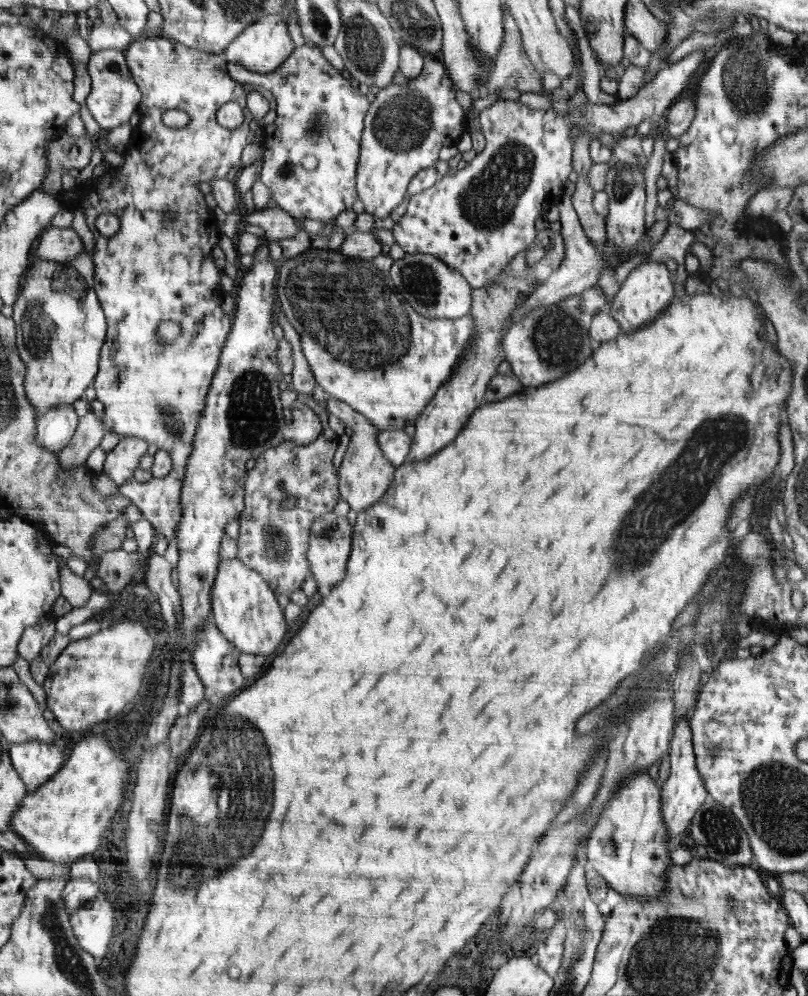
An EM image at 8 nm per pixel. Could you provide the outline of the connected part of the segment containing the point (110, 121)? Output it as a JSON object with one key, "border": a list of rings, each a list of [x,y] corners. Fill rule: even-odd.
{"border":[[[114,48],[92,51],[87,66],[92,78],[92,91],[86,105],[94,120],[98,122],[101,132],[110,132],[128,121],[132,122],[140,111],[142,92],[134,81],[124,51]]]}

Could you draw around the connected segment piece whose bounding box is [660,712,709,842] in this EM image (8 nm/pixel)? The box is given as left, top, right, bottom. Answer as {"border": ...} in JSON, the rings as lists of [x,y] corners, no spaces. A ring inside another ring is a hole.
{"border":[[[691,712],[685,714],[681,721],[677,723],[668,754],[671,773],[669,778],[660,784],[662,811],[664,811],[665,824],[669,825],[670,842],[675,842],[678,834],[682,834],[688,828],[688,824],[693,822],[692,818],[709,796],[697,769],[697,757],[693,748],[693,731],[689,727],[690,716]]]}

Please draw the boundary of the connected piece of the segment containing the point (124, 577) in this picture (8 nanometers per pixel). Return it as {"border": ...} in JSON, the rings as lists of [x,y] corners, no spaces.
{"border":[[[121,549],[99,555],[95,577],[104,582],[102,591],[119,594],[124,590],[141,569],[141,556],[138,552],[128,554]]]}

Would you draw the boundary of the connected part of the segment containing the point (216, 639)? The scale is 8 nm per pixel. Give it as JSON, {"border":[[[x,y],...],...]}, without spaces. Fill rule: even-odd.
{"border":[[[214,620],[206,621],[206,625],[199,628],[199,632],[197,632],[197,642],[191,653],[191,661],[204,688],[216,690],[222,696],[232,694],[236,697],[236,694],[240,694],[240,690],[244,686],[244,676],[240,674],[239,667],[241,653],[234,644],[226,640],[225,635],[216,626]]]}

